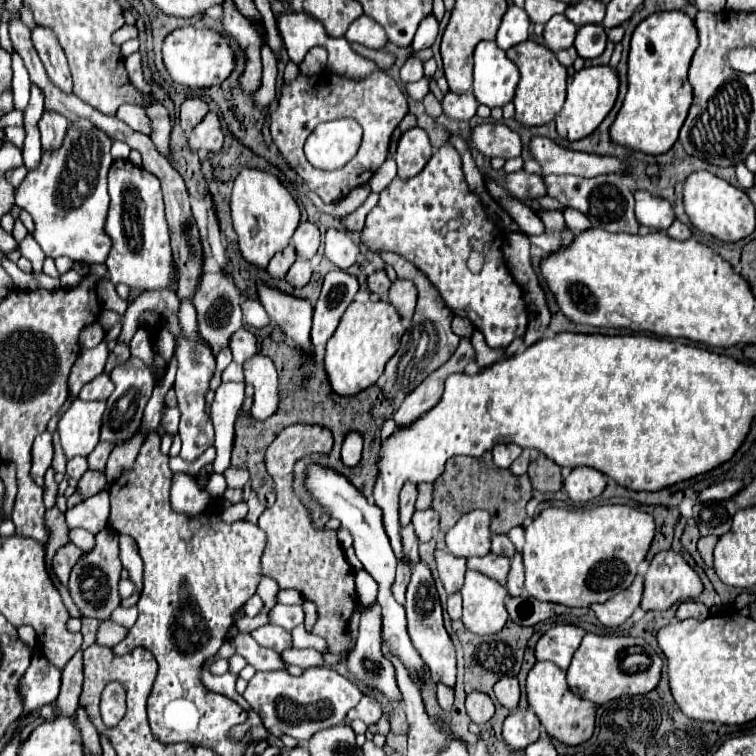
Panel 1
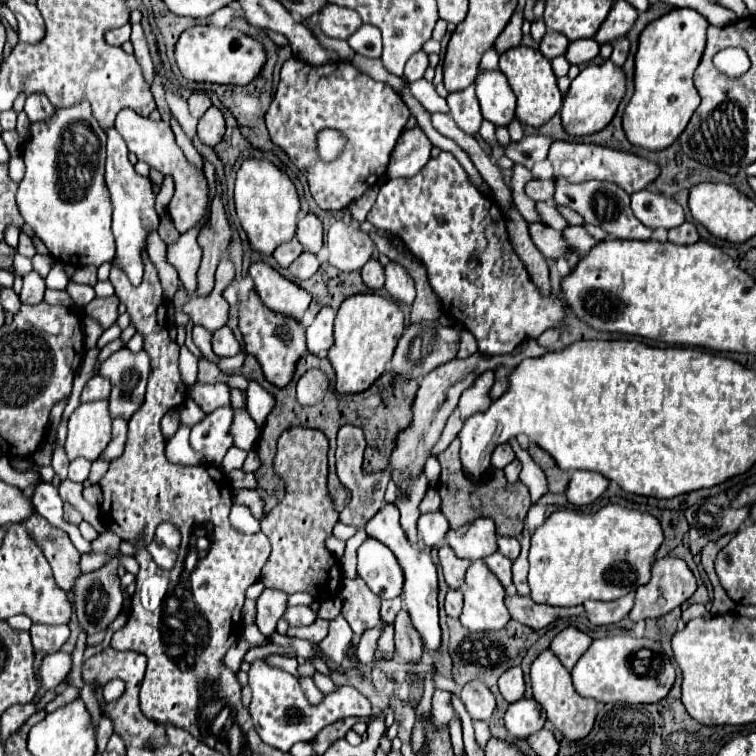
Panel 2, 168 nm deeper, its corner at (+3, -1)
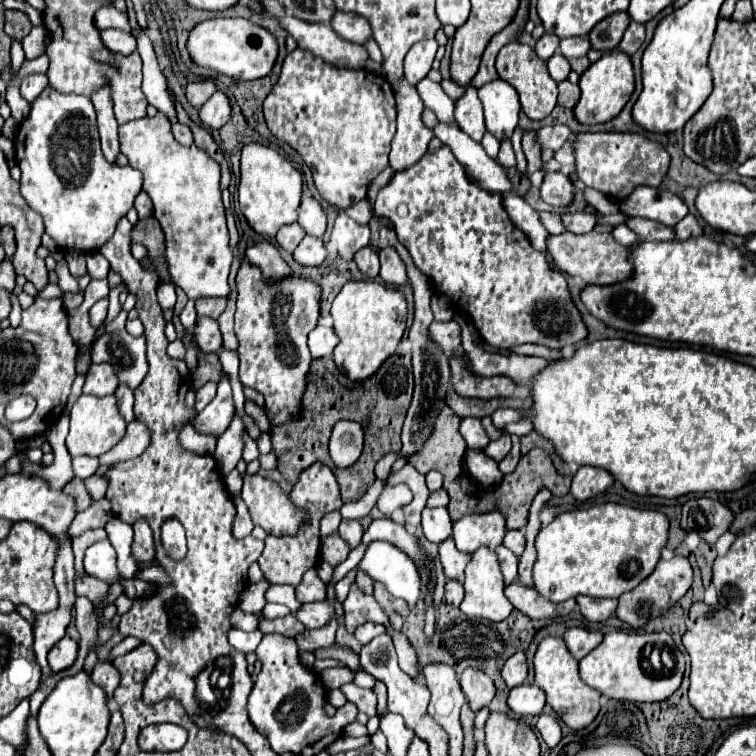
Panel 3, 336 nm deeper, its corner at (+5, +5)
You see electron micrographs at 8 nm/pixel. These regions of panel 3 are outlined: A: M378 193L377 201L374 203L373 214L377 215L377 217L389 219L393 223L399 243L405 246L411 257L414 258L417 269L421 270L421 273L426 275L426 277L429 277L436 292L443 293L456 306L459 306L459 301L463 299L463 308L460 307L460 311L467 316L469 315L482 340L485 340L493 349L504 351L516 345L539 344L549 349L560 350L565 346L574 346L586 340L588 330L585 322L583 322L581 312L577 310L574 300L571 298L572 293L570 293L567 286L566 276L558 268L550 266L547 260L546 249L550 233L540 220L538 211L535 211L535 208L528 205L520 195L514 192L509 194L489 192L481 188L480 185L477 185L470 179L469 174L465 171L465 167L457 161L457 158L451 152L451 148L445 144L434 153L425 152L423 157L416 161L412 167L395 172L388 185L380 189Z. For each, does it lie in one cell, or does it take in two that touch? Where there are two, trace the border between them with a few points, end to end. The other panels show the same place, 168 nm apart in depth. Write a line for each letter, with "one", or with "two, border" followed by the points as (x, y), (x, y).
A: two, border (504, 194), (503, 206), (510, 220), (537, 250), (545, 252)

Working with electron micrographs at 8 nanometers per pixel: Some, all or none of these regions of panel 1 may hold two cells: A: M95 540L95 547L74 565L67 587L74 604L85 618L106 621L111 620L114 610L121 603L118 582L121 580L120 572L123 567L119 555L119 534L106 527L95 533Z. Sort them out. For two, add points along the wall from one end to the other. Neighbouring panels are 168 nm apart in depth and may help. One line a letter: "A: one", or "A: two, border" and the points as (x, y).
A: one

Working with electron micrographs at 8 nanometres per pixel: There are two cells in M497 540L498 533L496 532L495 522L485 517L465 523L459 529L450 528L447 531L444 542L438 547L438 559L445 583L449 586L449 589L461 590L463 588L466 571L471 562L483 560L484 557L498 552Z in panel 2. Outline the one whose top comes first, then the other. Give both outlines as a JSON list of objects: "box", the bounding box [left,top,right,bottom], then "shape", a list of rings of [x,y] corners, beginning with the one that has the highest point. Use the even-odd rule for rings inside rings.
[{"box":[443,517,498,562],"shape":[[[481,517],[465,523],[459,529],[450,528],[443,543],[451,547],[456,557],[472,562],[498,552],[497,540],[495,522]]]},{"box":[438,543,471,590],"shape":[[[444,543],[439,545],[438,549],[438,559],[441,564],[445,583],[449,586],[449,589],[461,590],[467,568],[471,565],[471,561],[469,561],[469,559],[456,557],[451,547]]]}]

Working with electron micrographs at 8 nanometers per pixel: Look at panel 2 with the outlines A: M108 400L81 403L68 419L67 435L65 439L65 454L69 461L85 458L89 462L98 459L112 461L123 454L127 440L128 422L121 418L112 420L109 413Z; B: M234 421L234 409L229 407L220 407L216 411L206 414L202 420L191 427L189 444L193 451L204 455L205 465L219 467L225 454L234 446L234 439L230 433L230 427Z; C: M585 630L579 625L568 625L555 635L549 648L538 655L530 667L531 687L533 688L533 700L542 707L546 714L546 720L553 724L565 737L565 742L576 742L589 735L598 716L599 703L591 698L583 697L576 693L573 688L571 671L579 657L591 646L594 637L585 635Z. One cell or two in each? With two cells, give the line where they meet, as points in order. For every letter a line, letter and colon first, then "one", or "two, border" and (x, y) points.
A: two, border (112, 420), (111, 436), (106, 447), (98, 455), (98, 458)
B: one
C: two, border (548, 649), (558, 660), (570, 672)

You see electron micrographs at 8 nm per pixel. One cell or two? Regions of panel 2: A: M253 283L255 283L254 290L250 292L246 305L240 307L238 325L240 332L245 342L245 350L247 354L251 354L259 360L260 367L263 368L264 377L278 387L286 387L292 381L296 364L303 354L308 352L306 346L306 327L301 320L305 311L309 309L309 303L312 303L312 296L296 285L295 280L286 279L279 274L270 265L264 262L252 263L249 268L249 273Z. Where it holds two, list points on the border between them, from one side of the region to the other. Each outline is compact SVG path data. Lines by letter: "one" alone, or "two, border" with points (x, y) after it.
A: two, border (254, 289), (260, 300), (271, 310), (282, 316), (295, 318), (300, 322)

